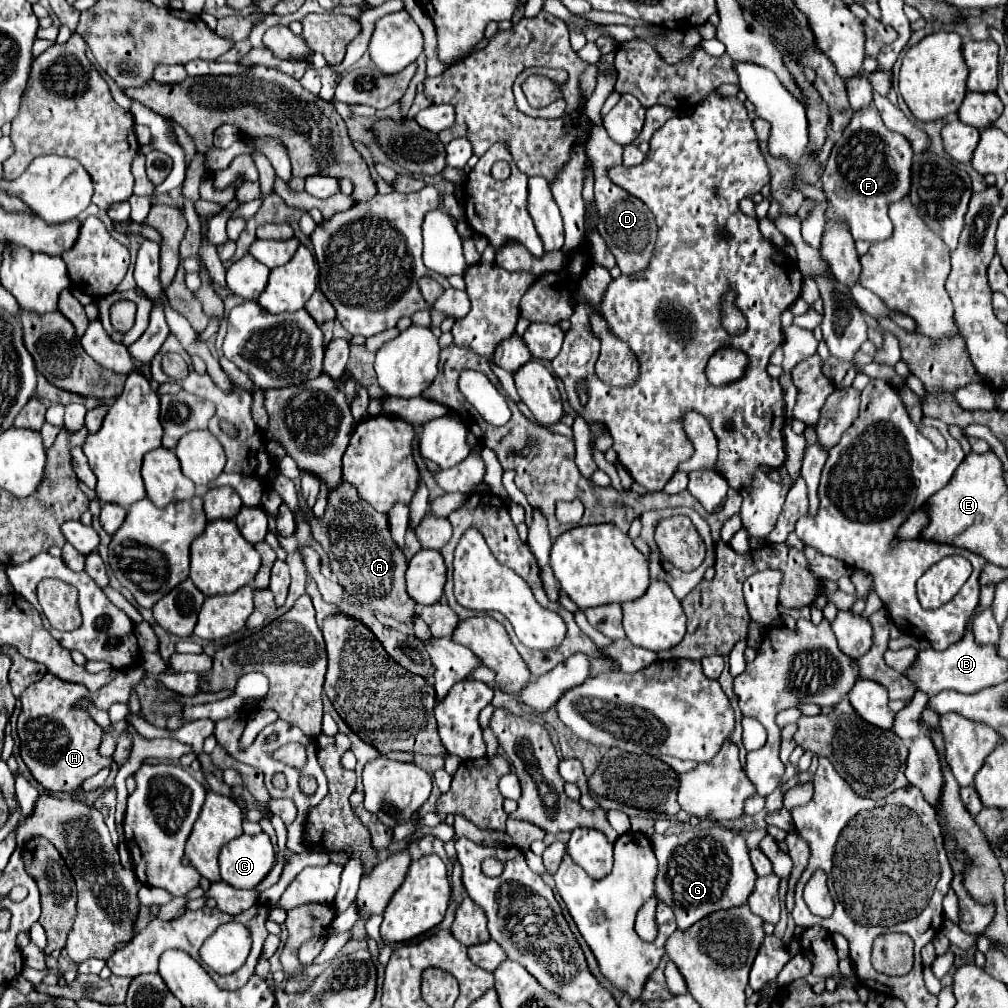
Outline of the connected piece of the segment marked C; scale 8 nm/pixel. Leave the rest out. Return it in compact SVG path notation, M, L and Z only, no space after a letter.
M267 833L241 835L221 849L221 879L237 889L257 887L275 863L275 849Z

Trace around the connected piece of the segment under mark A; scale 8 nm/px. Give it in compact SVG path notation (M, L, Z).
M343 483L337 491L331 493L325 517L311 517L311 531L313 537L321 543L323 551L329 555L333 575L349 595L397 621L411 623L415 615L415 603L405 589L407 563L403 551L391 539L387 515L377 513L357 497L357 489L353 485Z

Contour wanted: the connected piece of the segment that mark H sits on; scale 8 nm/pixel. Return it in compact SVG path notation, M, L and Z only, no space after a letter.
M141 665L133 669L121 669L117 677L101 687L99 691L91 693L85 685L79 683L67 683L61 681L59 677L53 677L47 673L41 681L25 689L21 695L23 709L19 713L19 739L21 739L21 757L25 765L29 767L31 775L47 789L47 791L63 791L63 793L73 793L81 787L81 783L99 773L101 769L109 767L113 759L101 757L97 751L97 745L101 743L103 729L89 717L87 711L75 709L75 705L81 699L89 699L97 709L107 711L111 703L127 703L131 689L145 677L145 669Z

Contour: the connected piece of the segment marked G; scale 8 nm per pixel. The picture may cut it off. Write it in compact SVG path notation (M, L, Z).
M723 825L693 827L693 829L677 833L677 835L653 835L651 845L653 845L653 851L659 859L655 893L661 901L665 901L667 905L673 907L679 929L689 929L693 923L697 923L699 919L703 919L705 915L709 915L713 911L745 905L749 895L753 893L757 875L755 875L753 865L749 861L749 849L745 845L745 839L735 829L727 829Z

